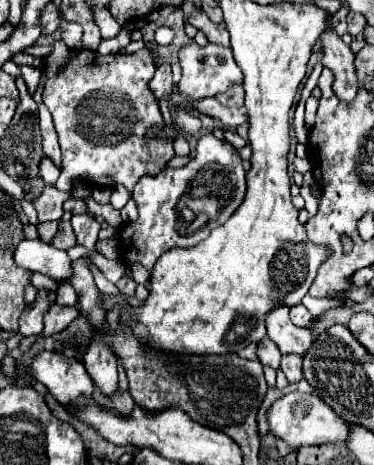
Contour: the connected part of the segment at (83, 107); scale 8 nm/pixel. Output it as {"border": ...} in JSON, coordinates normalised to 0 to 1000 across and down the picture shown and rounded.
{"border":[[[163,86],[142,90],[142,108],[120,120],[115,146],[115,224],[131,232],[142,249],[142,267],[158,288],[158,314],[168,327],[168,361],[147,396],[158,409],[184,409],[190,383],[243,383],[238,391],[259,400],[329,396],[340,409],[356,409],[356,400],[372,391],[382,374],[425,374],[441,361],[441,353],[468,335],[457,305],[388,305],[393,280],[404,271],[436,267],[425,219],[398,189],[398,172],[409,168],[414,153],[406,116],[390,103],[353,116],[270,120],[246,108],[190,108]]]}

